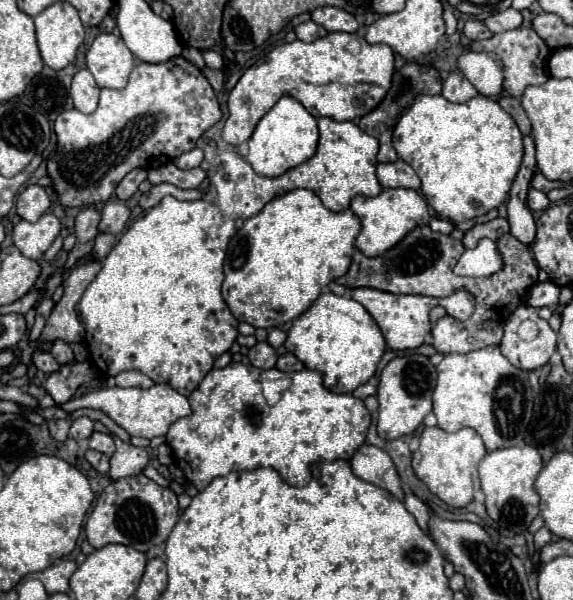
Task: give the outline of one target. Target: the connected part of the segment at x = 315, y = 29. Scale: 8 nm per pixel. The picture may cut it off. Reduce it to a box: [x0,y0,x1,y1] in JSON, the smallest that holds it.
[294,20,328,42]

